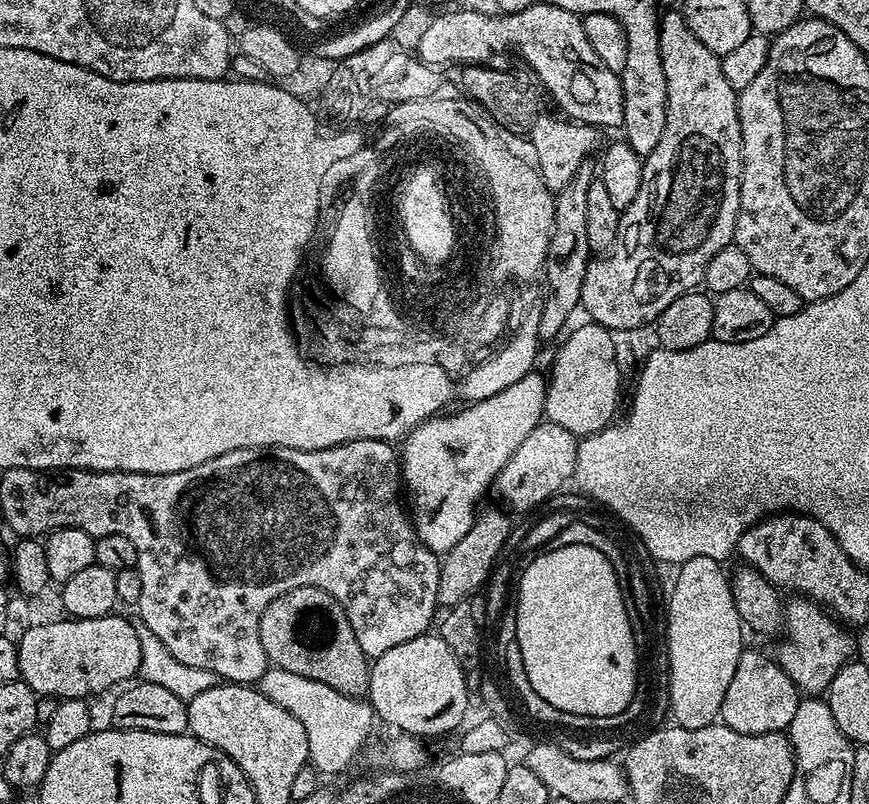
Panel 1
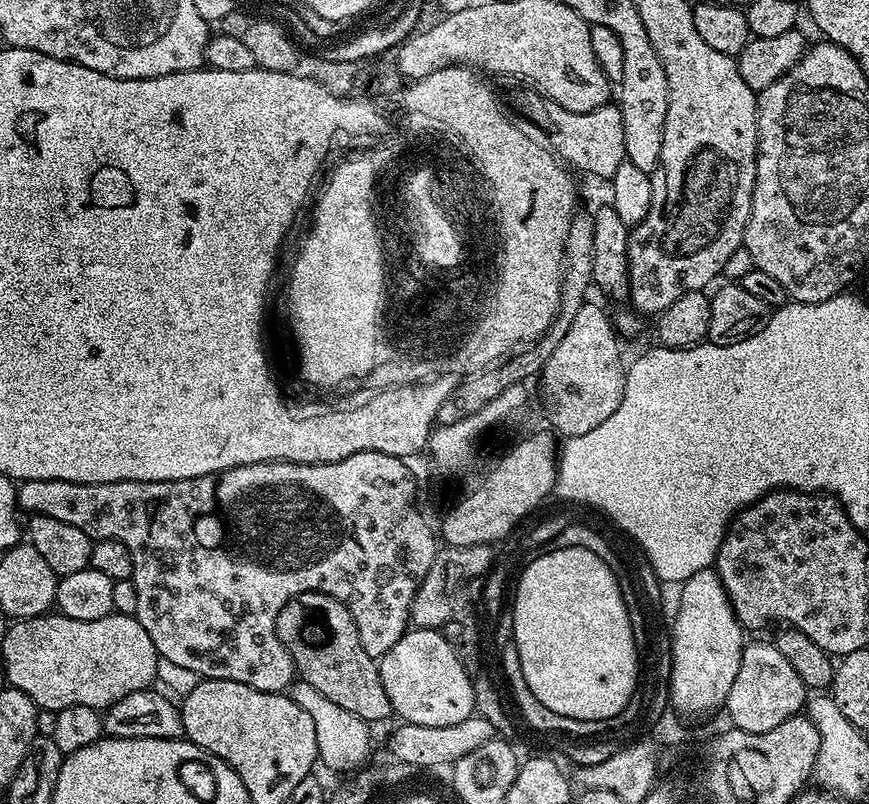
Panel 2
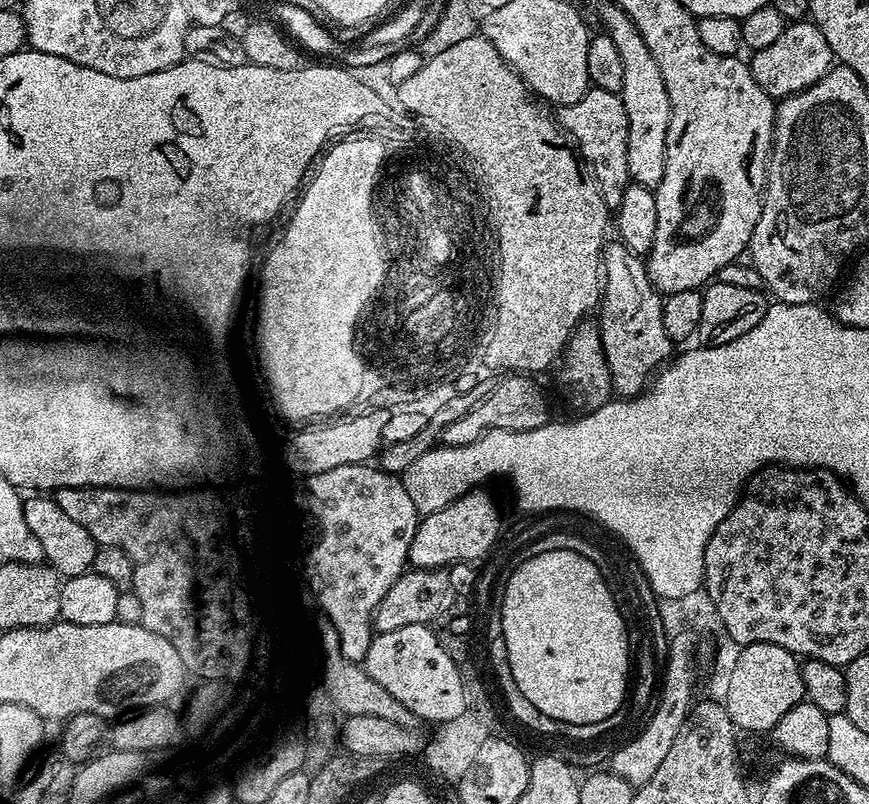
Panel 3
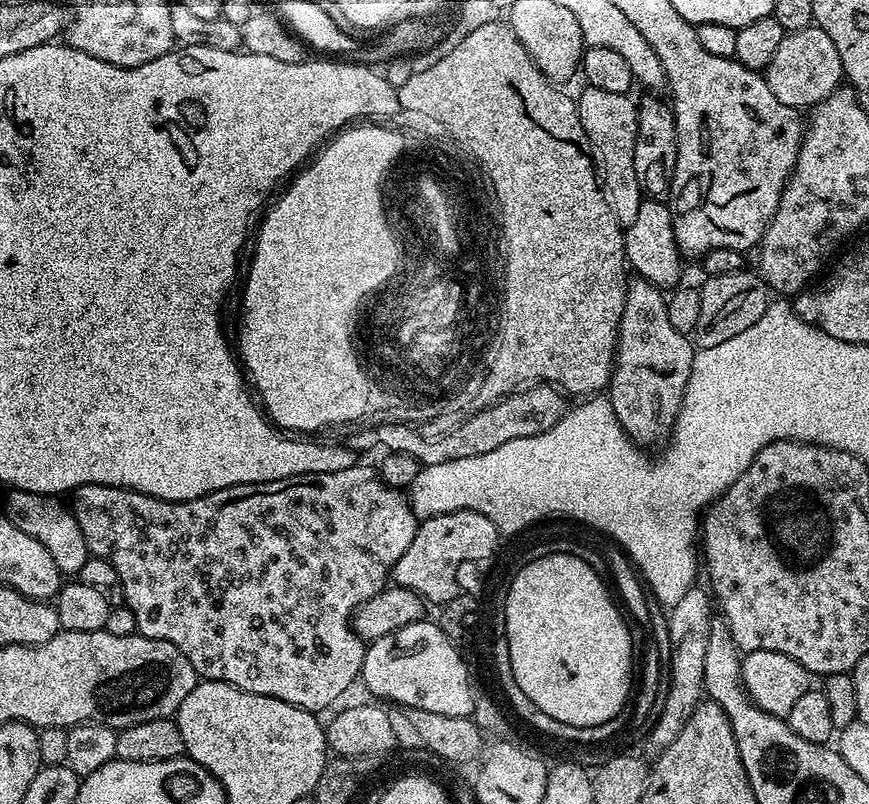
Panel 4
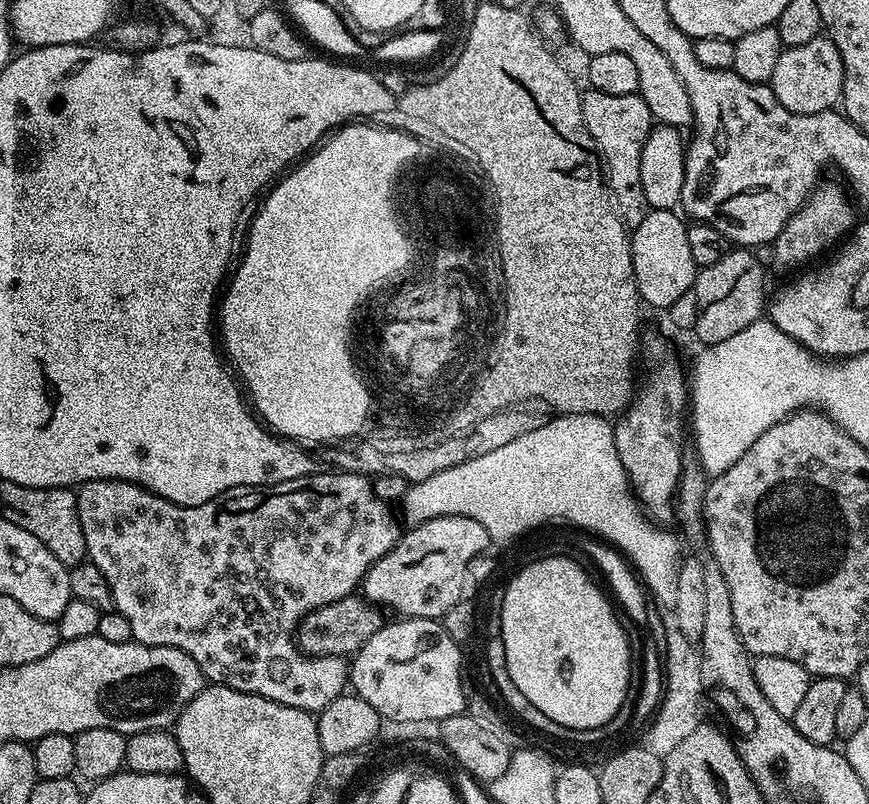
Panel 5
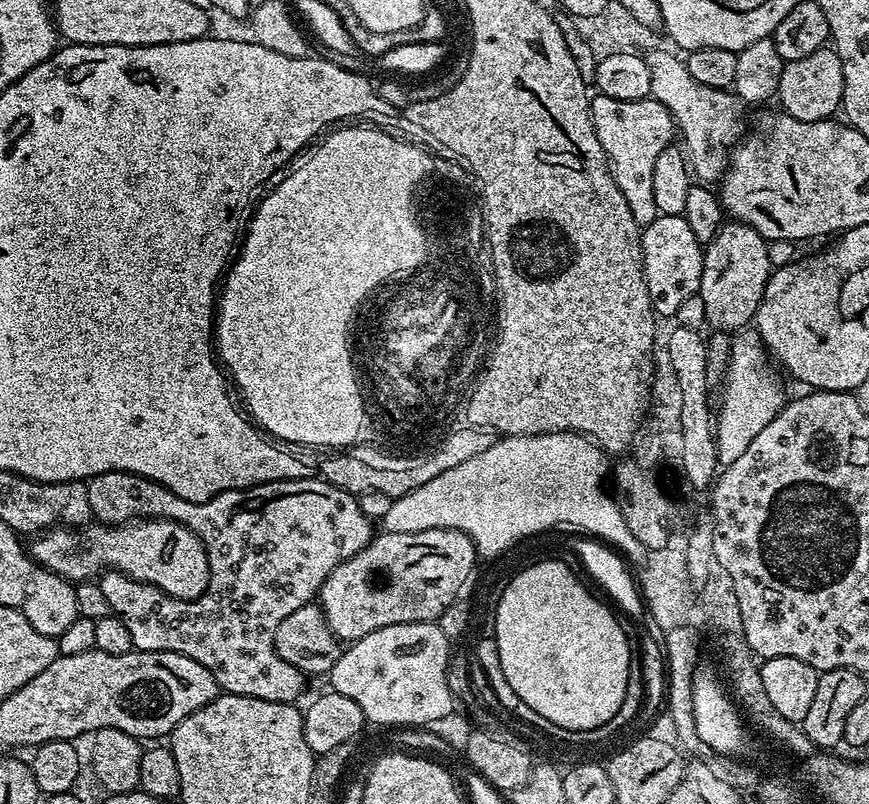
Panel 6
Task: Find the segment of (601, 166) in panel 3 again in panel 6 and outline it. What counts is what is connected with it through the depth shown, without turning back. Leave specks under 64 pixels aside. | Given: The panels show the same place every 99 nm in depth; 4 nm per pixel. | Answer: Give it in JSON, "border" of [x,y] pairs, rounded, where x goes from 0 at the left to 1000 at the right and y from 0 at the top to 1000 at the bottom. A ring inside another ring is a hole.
{"border":[[[689,117],[680,121],[677,136],[681,143],[684,167],[688,167],[688,177],[693,177],[707,226],[711,236],[716,236],[720,256],[725,256],[732,282],[740,286],[759,267],[753,251],[753,200],[762,187],[774,183],[780,169],[771,137],[766,137],[762,127],[749,122],[716,127],[716,122],[697,122]]]}

